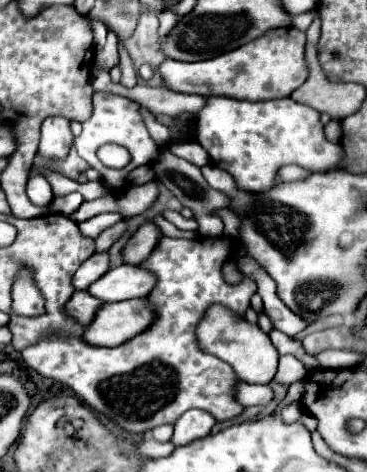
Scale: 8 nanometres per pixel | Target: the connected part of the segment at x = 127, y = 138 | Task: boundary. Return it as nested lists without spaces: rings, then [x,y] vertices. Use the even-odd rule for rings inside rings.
[[[103,91],[93,93],[93,115],[83,123],[83,131],[81,131],[79,137],[73,139],[73,145],[79,153],[79,157],[85,159],[93,169],[97,169],[101,173],[103,181],[107,181],[115,191],[121,191],[125,187],[125,175],[131,169],[135,169],[139,165],[153,163],[155,155],[159,153],[159,145],[151,139],[151,135],[145,127],[145,121],[139,113],[139,103],[135,103],[127,97],[121,97],[121,95],[115,95],[115,93],[103,93]],[[105,143],[123,145],[131,153],[131,163],[123,169],[109,169],[103,163],[99,163],[99,157],[95,153]]]

